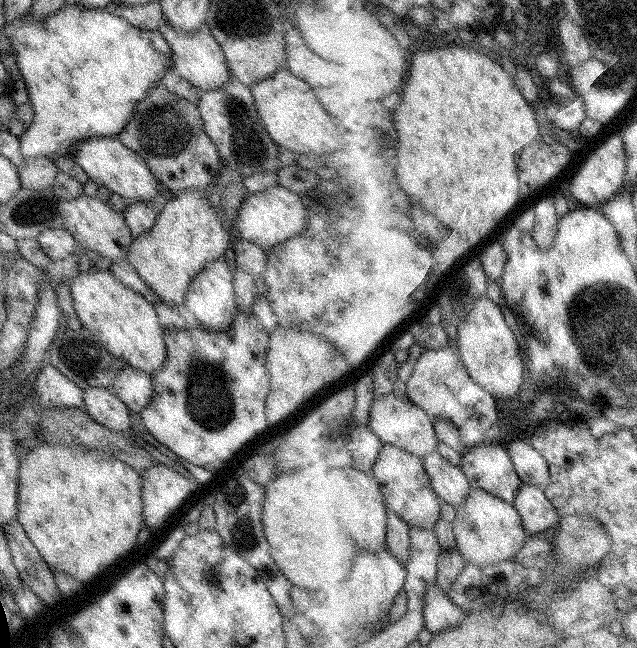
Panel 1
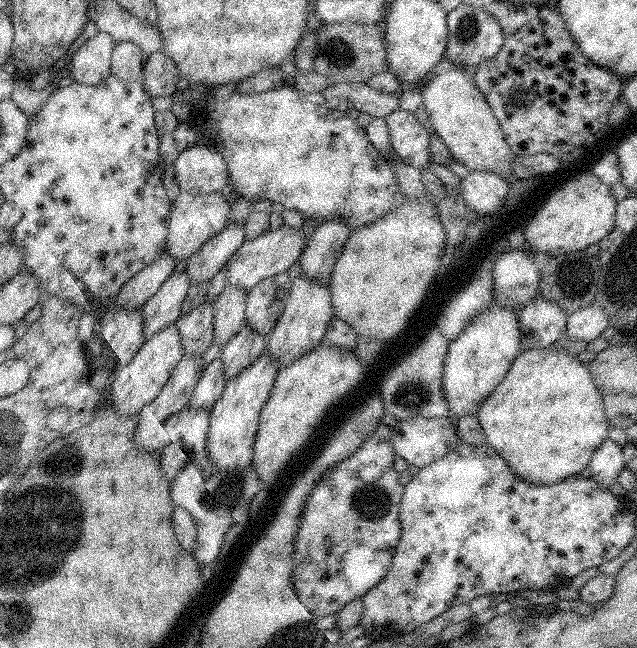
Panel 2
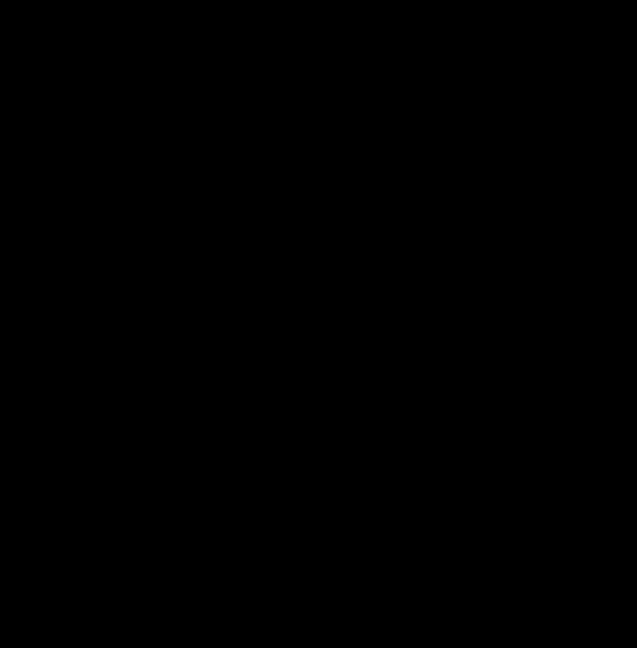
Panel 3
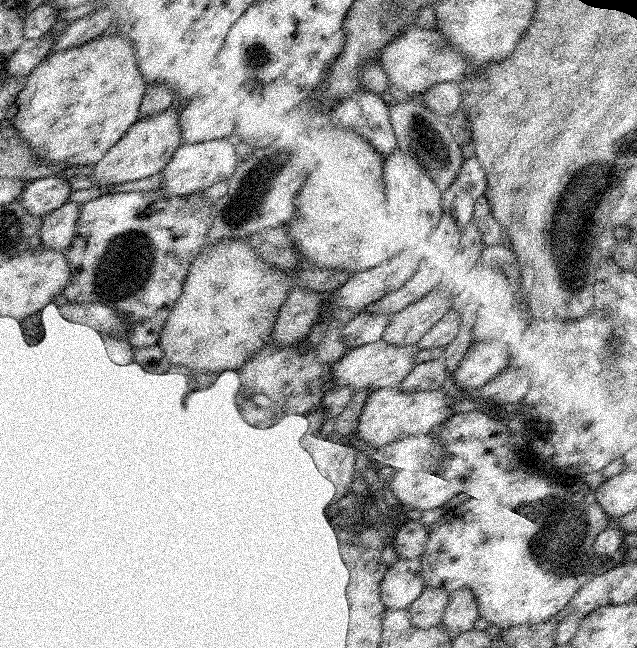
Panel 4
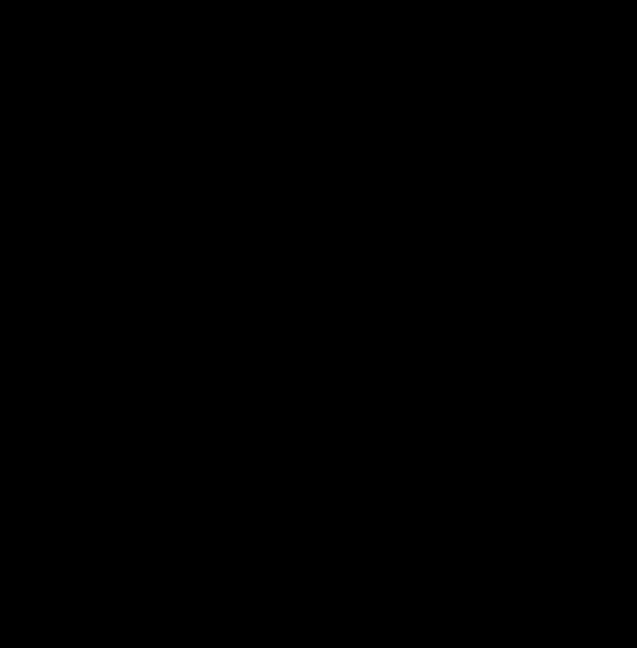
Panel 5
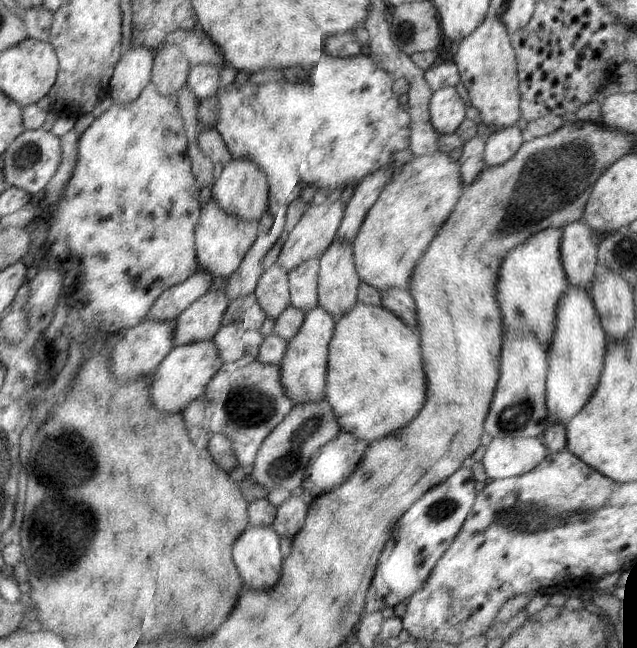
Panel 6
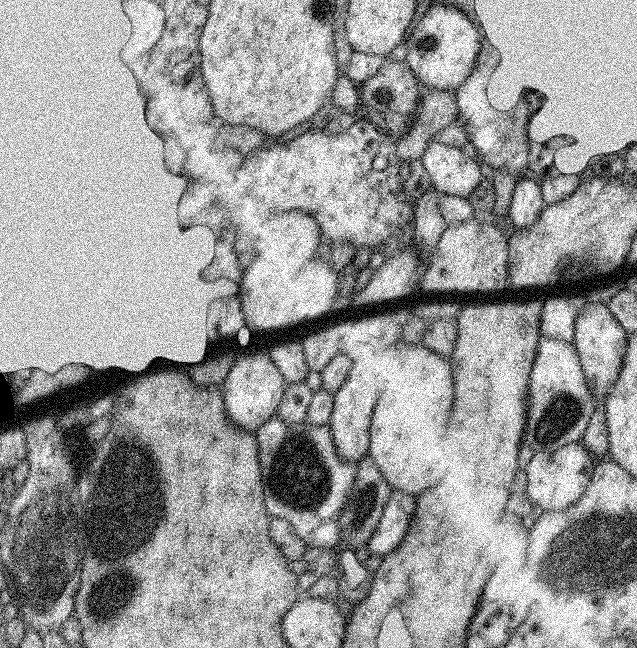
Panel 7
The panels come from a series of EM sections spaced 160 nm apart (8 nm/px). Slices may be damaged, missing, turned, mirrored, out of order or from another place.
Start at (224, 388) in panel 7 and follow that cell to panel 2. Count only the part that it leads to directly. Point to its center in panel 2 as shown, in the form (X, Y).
(146, 375)

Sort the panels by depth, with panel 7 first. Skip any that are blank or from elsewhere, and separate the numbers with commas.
7, 6, 2, 4, 1

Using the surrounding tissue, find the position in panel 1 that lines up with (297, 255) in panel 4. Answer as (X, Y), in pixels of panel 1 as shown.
(280, 452)

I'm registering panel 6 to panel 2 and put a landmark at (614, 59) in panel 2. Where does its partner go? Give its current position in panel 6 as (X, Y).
(634, 32)

